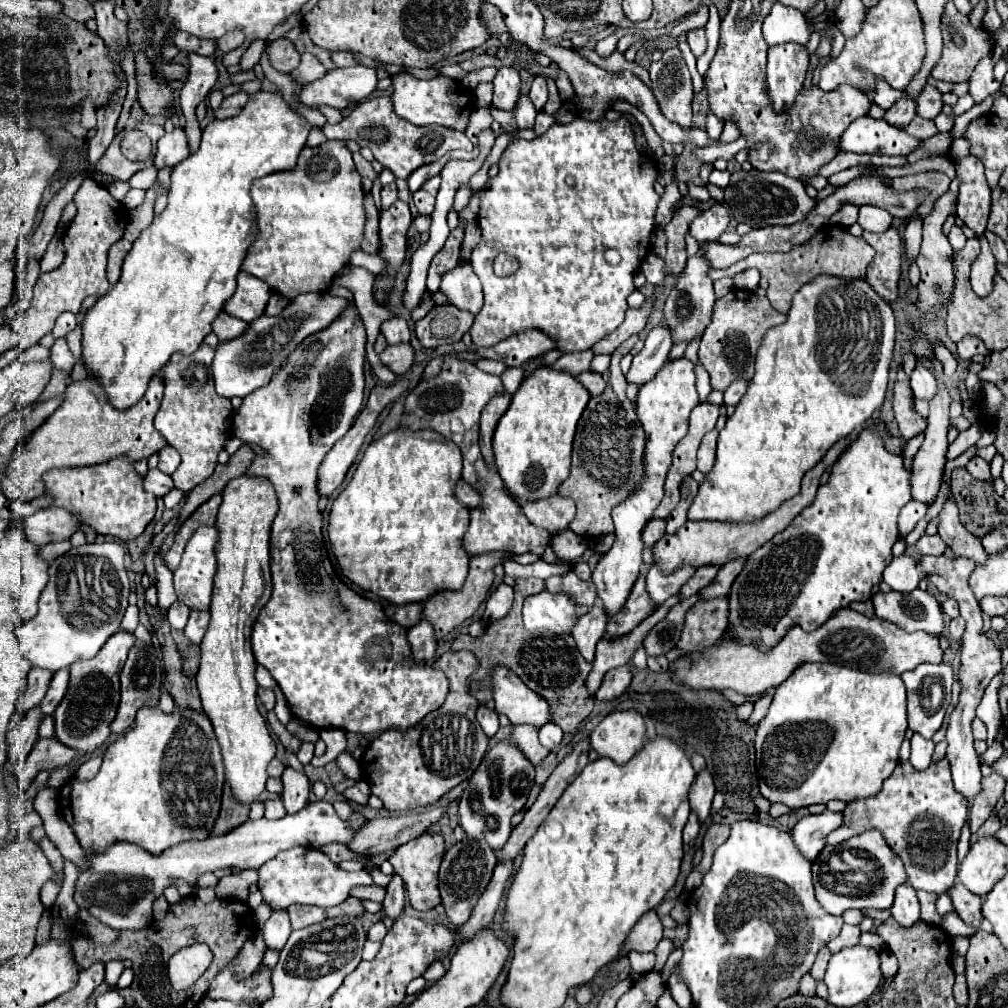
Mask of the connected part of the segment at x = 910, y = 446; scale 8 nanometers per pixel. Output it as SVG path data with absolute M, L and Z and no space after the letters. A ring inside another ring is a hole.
M920 433L920 435L917 435L916 437L912 438L907 443L907 446L904 452L902 453L904 457L904 467L907 470L911 470L913 457L917 453L918 449L921 447L923 441L924 441L924 433Z

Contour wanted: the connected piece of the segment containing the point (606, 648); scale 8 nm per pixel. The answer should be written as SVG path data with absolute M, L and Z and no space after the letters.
M674 595L674 599L670 599L670 603L666 603L666 607L660 607L660 609L654 611L650 617L646 617L630 635L624 635L624 637L612 639L612 641L600 639L600 643L598 643L598 647L596 647L594 669L590 671L588 681L586 681L586 687L588 687L588 691L590 691L592 695L594 695L594 691L600 687L602 677L606 675L606 671L630 663L630 659L632 659L636 647L642 645L642 639L648 635L650 627L654 627L654 623L658 623L660 619L664 619L668 607L670 607L670 605L676 605L678 601L680 601L678 595Z

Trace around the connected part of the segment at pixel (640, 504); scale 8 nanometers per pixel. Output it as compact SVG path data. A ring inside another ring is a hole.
M684 357L678 361L668 361L658 371L658 375L638 391L636 411L638 411L638 421L646 433L644 477L642 483L636 487L636 491L614 507L612 519L616 527L616 541L612 549L606 555L602 555L596 569L592 571L592 581L598 589L598 599L604 603L608 615L614 615L622 609L622 603L626 603L634 587L634 581L640 575L642 551L644 551L642 531L664 497L664 479L672 465L672 451L676 443L686 435L688 417L696 405L698 405L698 393L696 393L694 365Z

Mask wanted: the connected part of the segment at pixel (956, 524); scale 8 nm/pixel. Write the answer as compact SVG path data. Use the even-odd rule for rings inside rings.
M952 491L948 493L948 499L938 513L938 535L944 539L944 543L954 551L954 555L966 555L976 561L976 565L986 561L986 551L982 551L980 539L974 537L970 531L964 529L964 525L958 519L958 507L954 501Z

